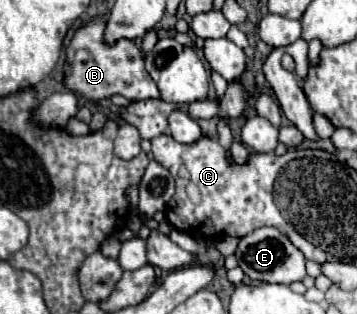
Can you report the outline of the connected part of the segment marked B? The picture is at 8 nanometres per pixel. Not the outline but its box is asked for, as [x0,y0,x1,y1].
[63,16,159,102]

